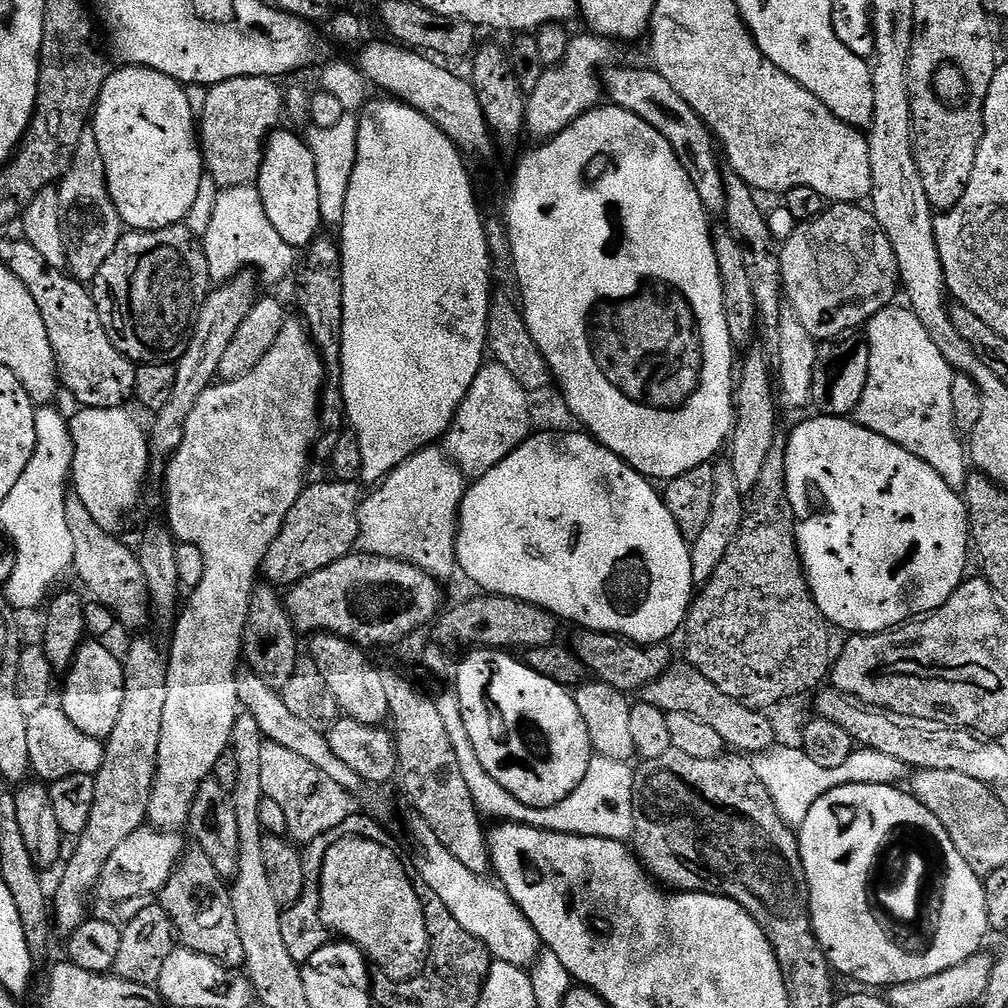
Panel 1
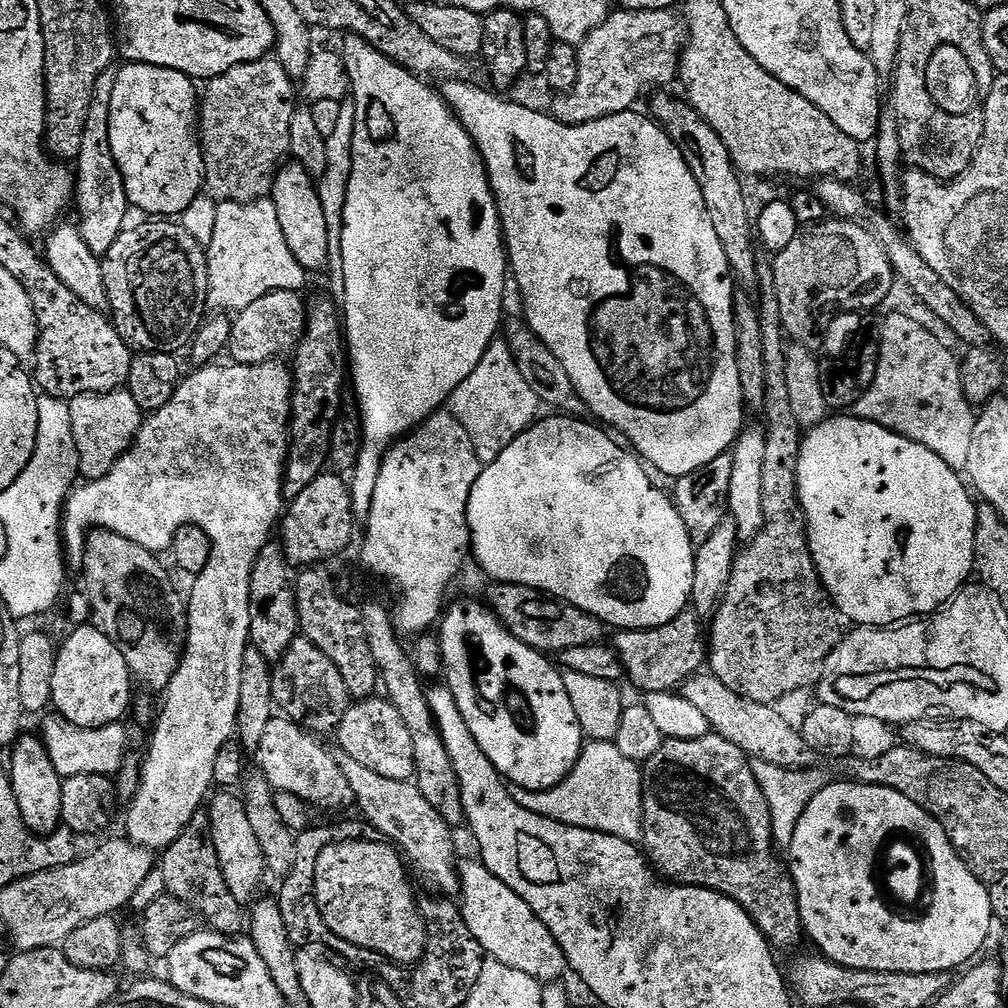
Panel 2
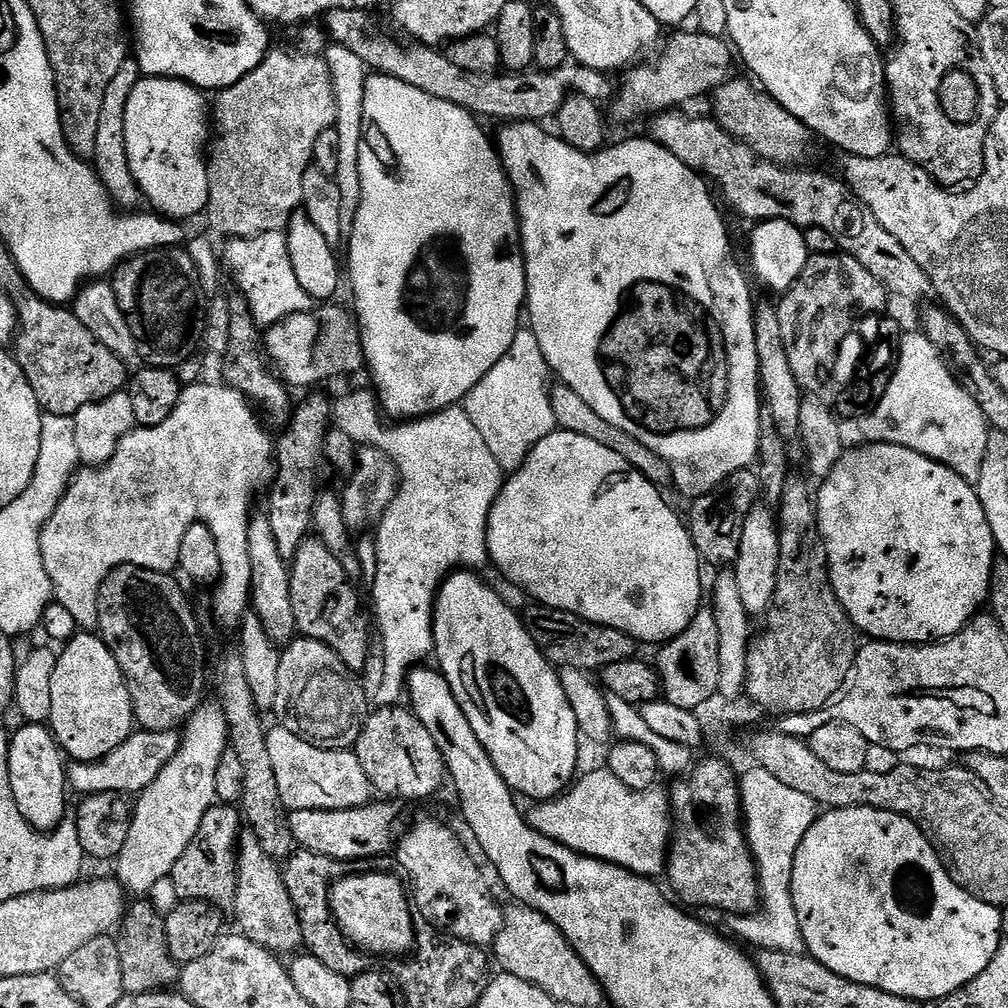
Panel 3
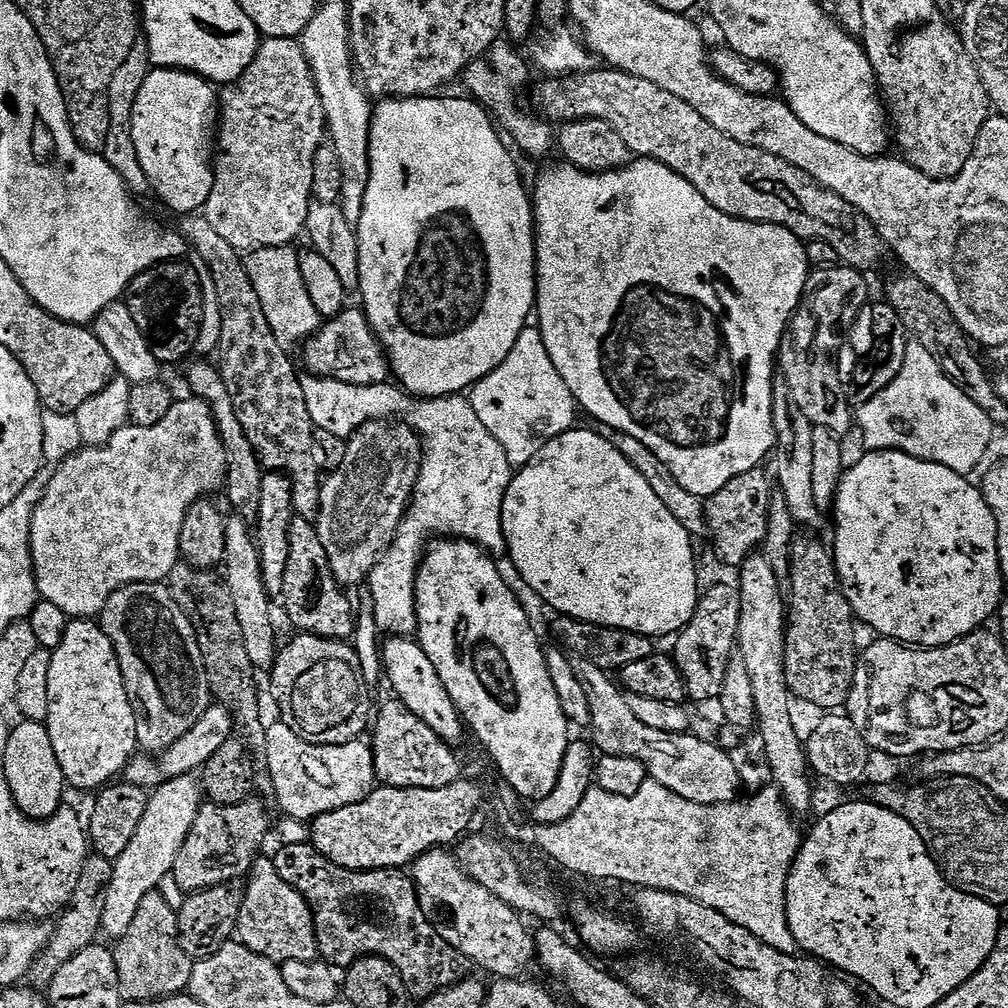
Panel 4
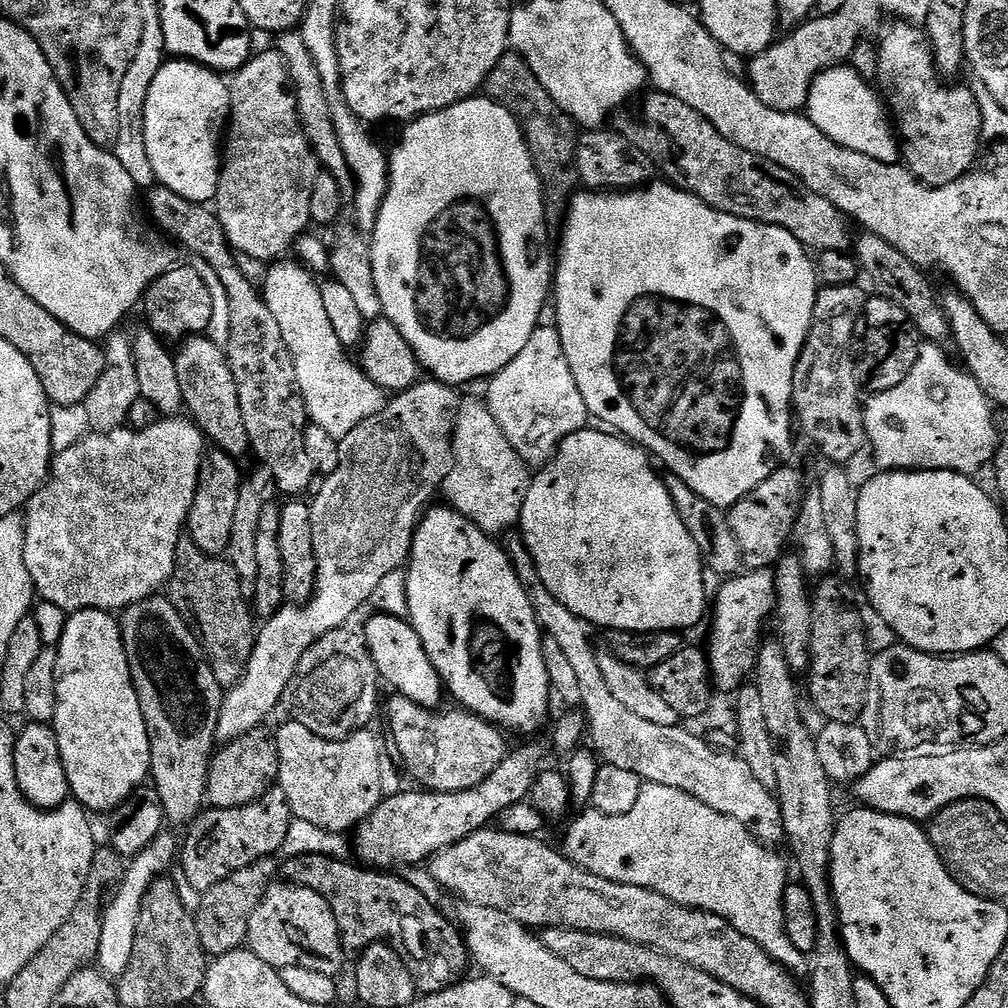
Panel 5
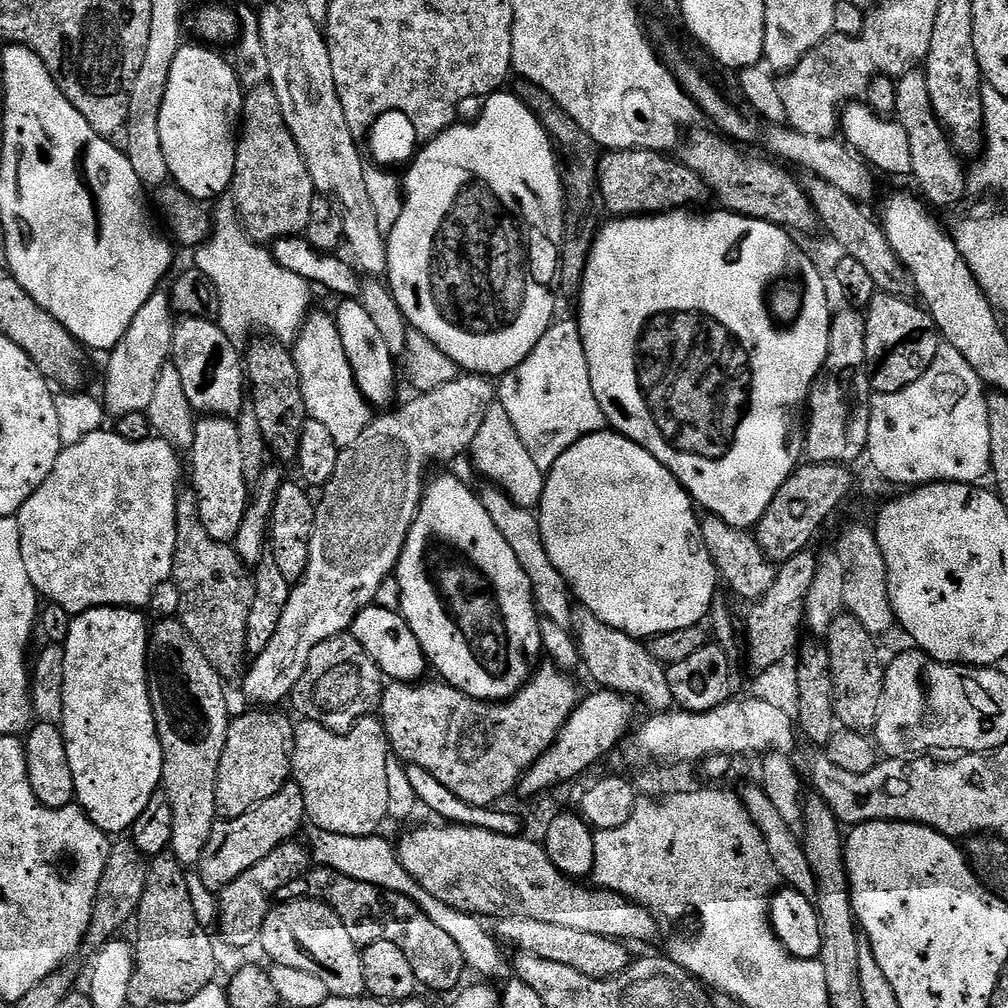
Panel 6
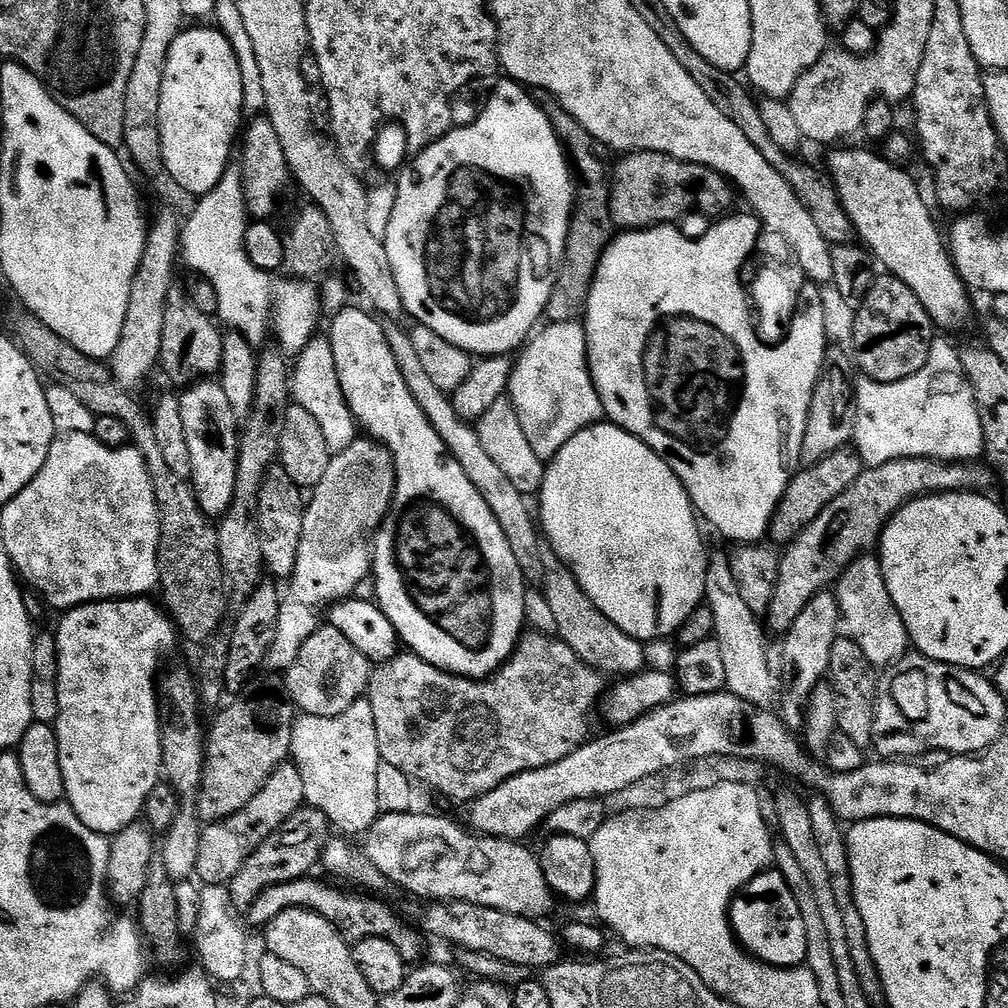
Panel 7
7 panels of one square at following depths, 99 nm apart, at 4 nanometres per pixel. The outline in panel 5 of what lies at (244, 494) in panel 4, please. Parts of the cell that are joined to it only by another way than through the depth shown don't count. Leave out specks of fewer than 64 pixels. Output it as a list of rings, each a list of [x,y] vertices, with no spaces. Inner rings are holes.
[[[207,335],[189,336],[175,349],[178,386],[182,386],[184,408],[193,424],[212,440],[217,449],[227,456],[241,458],[248,456],[250,449],[242,409],[239,405],[238,391],[234,375],[230,372],[227,354],[223,347],[209,340]]]

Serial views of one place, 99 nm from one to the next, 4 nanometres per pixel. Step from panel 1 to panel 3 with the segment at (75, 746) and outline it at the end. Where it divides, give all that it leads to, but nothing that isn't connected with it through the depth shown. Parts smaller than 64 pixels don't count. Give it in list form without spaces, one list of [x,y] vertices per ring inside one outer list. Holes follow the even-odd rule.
[[[133,731],[122,746],[118,746],[103,760],[93,760],[90,764],[72,762],[67,765],[68,783],[73,793],[80,792],[84,796],[93,796],[103,792],[123,792],[125,794],[139,794],[147,790],[162,774],[162,770],[176,756],[182,739],[179,731],[175,732],[145,732]]]

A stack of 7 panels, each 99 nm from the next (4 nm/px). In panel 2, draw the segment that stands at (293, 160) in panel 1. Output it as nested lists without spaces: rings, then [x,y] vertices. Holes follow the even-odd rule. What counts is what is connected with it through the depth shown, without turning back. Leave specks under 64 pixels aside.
[[[295,162],[285,163],[276,176],[276,185],[270,199],[278,210],[278,222],[282,226],[282,234],[286,234],[286,246],[290,246],[290,254],[298,258],[298,266],[302,266],[308,274],[327,269],[330,234],[326,226],[326,214],[322,214],[317,181],[302,165]]]

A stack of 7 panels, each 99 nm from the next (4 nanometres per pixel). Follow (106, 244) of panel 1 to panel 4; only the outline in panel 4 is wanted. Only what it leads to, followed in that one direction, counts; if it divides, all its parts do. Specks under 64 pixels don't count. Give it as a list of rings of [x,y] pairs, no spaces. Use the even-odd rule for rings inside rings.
[[[137,43],[136,49],[126,58],[122,70],[114,74],[114,82],[110,82],[108,97],[110,98],[110,134],[106,138],[106,146],[103,150],[103,158],[118,170],[122,182],[127,186],[133,197],[149,195],[152,192],[152,184],[146,178],[146,170],[142,170],[142,162],[138,162],[138,150],[134,148],[134,134],[132,133],[132,115],[134,114],[134,102],[138,98],[138,90],[146,82],[150,71],[150,57],[147,43]]]

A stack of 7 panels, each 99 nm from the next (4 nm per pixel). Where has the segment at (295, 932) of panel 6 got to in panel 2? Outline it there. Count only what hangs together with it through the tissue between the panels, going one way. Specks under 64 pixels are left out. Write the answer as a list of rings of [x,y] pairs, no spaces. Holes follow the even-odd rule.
[[[217,791],[207,805],[207,812],[208,824],[212,827],[210,839],[214,850],[218,850],[218,866],[222,866],[222,878],[226,878],[226,886],[238,903],[248,906],[255,898],[264,876],[266,877],[266,869],[262,858],[262,846],[258,846],[258,838],[250,826],[250,818],[246,818],[243,799]]]

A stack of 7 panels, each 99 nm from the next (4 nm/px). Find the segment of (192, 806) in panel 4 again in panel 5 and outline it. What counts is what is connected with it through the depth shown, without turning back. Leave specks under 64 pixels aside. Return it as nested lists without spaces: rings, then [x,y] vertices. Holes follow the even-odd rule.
[[[159,834],[153,838],[151,844],[144,851],[131,859],[109,902],[105,905],[96,964],[106,976],[119,978],[126,970],[132,955],[132,946],[136,936],[136,924],[142,900],[144,900],[149,886],[165,871],[163,869],[171,862],[175,848],[177,851],[177,840],[175,842],[172,837],[166,836],[166,834]]]

